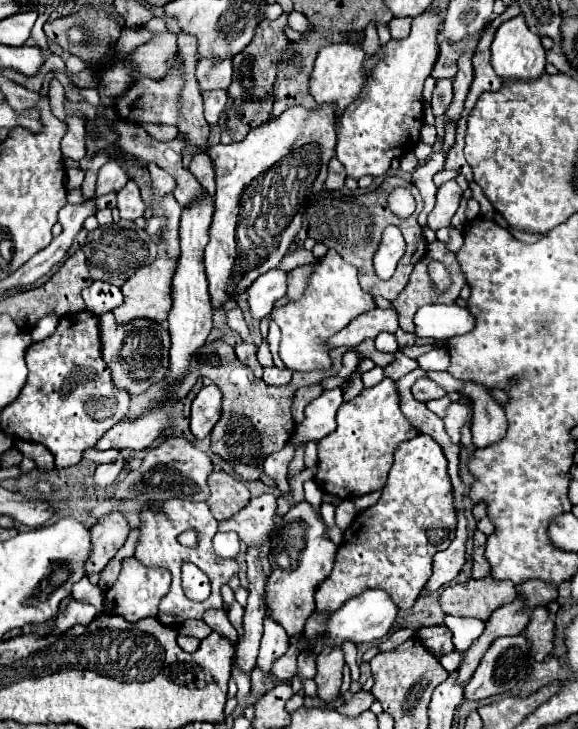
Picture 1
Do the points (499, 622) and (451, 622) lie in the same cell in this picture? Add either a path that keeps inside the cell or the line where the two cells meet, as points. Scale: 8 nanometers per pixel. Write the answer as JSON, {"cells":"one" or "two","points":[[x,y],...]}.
{"cells":"two","points":[[463,654],[483,634],[486,621]]}

